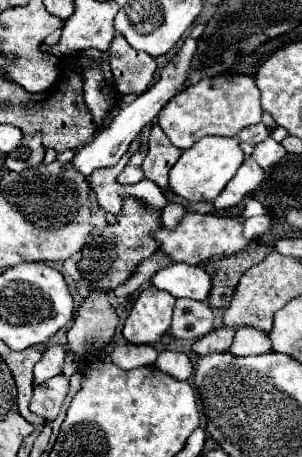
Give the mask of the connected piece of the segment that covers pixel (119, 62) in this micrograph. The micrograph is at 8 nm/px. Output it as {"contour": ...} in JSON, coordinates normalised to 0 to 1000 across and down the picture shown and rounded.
{"contour":[[[381,77],[368,107],[354,112],[381,195],[401,208],[460,208],[487,199],[507,177],[520,138],[500,120],[440,107],[407,77]]]}

